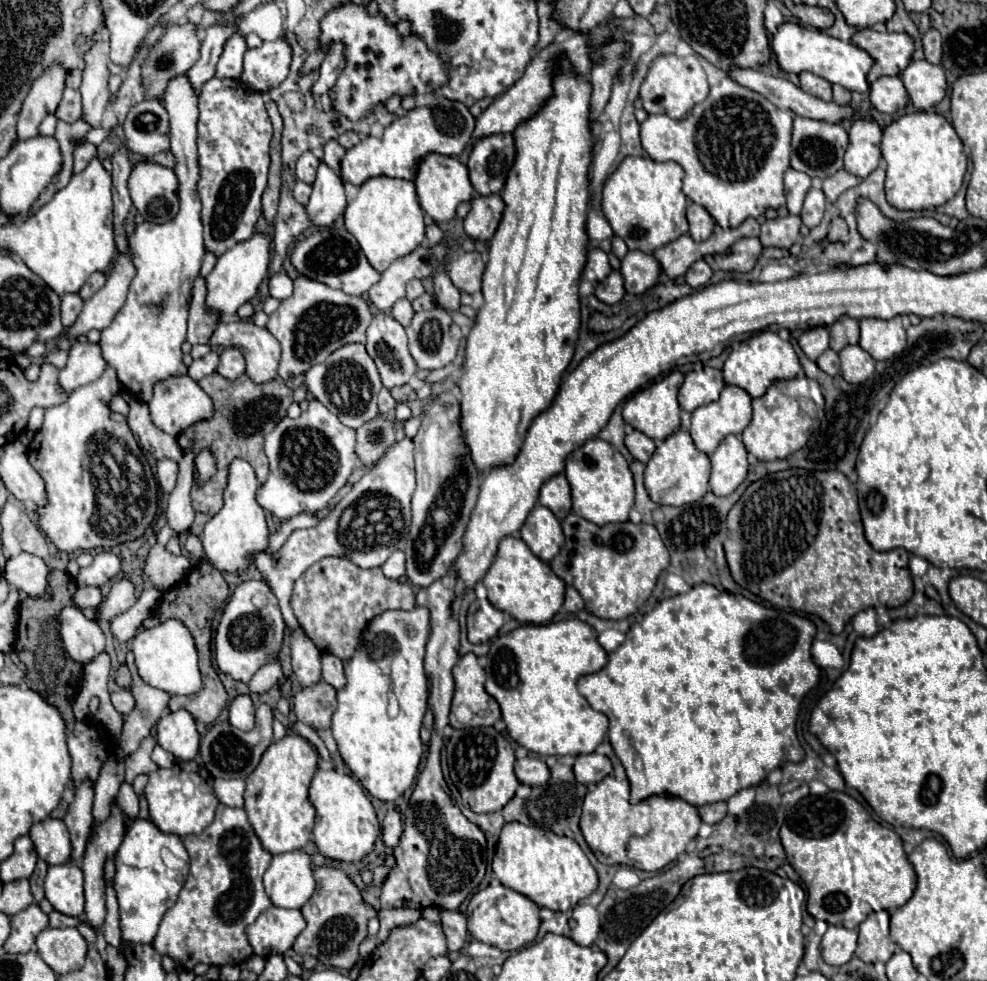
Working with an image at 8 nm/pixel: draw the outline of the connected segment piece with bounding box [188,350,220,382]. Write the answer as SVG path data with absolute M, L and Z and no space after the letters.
M210 350L206 356L202 356L202 358L198 358L198 360L194 360L194 362L190 364L188 376L194 378L196 382L200 382L204 376L216 372L216 364L218 364L218 362L220 362L218 352L216 352L216 350Z

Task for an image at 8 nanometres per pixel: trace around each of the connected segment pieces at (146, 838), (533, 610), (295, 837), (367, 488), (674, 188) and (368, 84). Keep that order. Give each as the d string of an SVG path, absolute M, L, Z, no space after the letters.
M136 818L132 822L132 826L126 830L124 840L116 852L116 878L114 878L114 890L118 896L118 904L120 904L120 930L122 930L122 940L130 942L130 944L152 944L154 936L156 936L156 928L160 924L160 920L164 918L164 912L168 912L168 908L172 908L172 904L178 898L178 892L182 888L182 880L188 874L188 868L170 868L164 858L162 858L162 850L170 850L174 852L174 858L180 860L180 864L188 864L188 854L182 846L182 838L176 834L164 834L160 832L150 820L142 820Z
M506 536L500 542L498 554L482 582L488 590L488 600L492 606L526 624L548 624L564 602L566 584L550 570L546 562L532 554L524 540L516 536Z
M286 734L282 740L276 740L266 748L258 768L246 778L244 810L262 846L270 854L300 850L308 844L316 816L316 810L308 798L308 788L316 770L316 748L298 734Z
M410 438L398 440L388 452L352 486L352 490L338 502L338 506L314 528L294 530L286 544L274 554L258 554L254 564L262 578L268 580L274 596L280 600L284 622L290 630L296 628L296 618L288 606L294 582L308 566L326 556L340 556L352 560L360 568L382 566L396 550L404 550L410 528L410 496L416 488L414 478L414 442Z
M626 156L616 172L606 180L602 192L602 212L608 218L616 236L620 236L630 250L654 252L656 248L666 246L672 240L678 240L682 234L688 232L686 220L686 196L682 192L684 170L676 162L656 162L650 156Z
M348 2L336 10L332 10L322 20L322 42L344 42L346 46L346 68L342 71L331 91L335 93L332 107L348 116L350 120L358 120L370 114L374 104L386 102L392 94L400 96L428 96L434 94L446 82L446 66L444 58L430 52L426 44L410 34L408 38L400 38L396 26L384 22L382 14L370 16L364 8Z

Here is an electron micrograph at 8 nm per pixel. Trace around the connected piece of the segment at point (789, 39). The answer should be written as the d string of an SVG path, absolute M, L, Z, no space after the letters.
M784 22L772 34L770 48L776 56L778 66L788 74L812 72L812 74L828 80L830 84L840 84L848 90L856 90L856 92L866 92L868 90L866 74L872 66L872 58L864 50L860 50L858 46L854 46L850 42L836 40L822 30L804 28L804 26L794 24L794 22Z

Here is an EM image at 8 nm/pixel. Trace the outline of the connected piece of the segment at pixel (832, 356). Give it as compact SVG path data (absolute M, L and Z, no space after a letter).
M826 350L820 354L820 358L816 360L816 364L830 376L836 376L840 372L840 360L838 360L838 354L834 350Z

